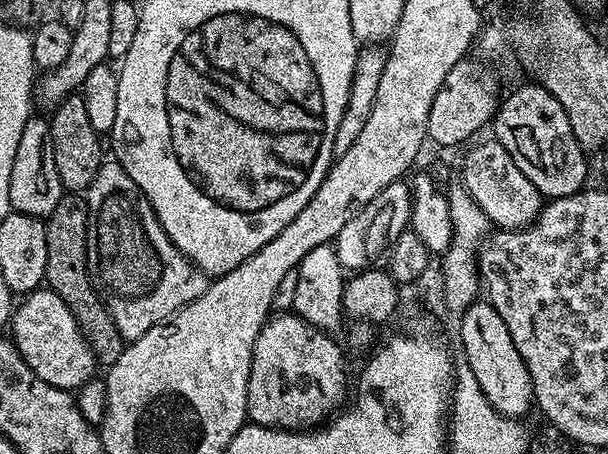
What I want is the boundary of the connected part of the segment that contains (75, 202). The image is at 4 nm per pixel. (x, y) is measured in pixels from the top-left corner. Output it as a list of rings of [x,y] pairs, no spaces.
[[[65,193],[61,201],[57,201],[57,209],[46,216],[47,232],[45,233],[45,280],[46,286],[69,305],[77,325],[82,329],[87,343],[95,355],[95,362],[99,365],[110,365],[121,357],[125,340],[113,325],[113,317],[105,309],[103,300],[93,289],[91,278],[87,272],[87,201],[82,194]]]

